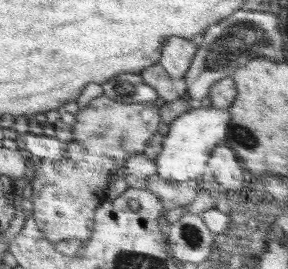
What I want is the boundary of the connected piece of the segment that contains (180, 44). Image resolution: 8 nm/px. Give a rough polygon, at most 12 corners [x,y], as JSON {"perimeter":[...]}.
{"perimeter":[[172,37],[162,47],[159,64],[171,78],[181,78],[198,47]]}

